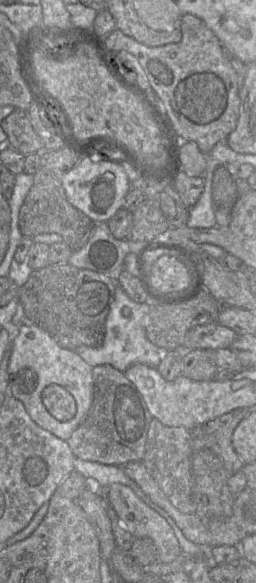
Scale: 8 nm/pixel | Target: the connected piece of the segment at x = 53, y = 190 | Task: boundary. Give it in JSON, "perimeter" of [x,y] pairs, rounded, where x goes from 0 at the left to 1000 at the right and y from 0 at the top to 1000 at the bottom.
{"perimeter":[[[152,290],[133,298],[129,317],[74,362],[70,389],[82,401],[113,408],[156,401],[219,400],[289,432],[344,415],[379,383],[266,345],[234,307],[180,290]]]}

